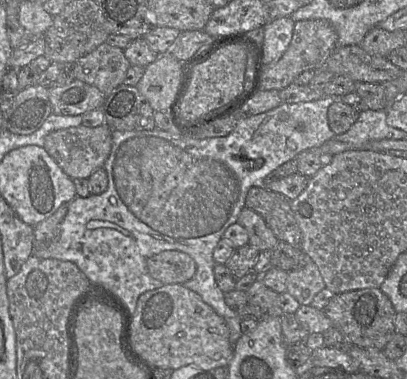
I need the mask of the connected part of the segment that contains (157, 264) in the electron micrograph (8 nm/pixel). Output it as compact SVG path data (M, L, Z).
M166 250L149 257L146 266L148 273L164 285L183 284L196 272L195 261L177 250Z

